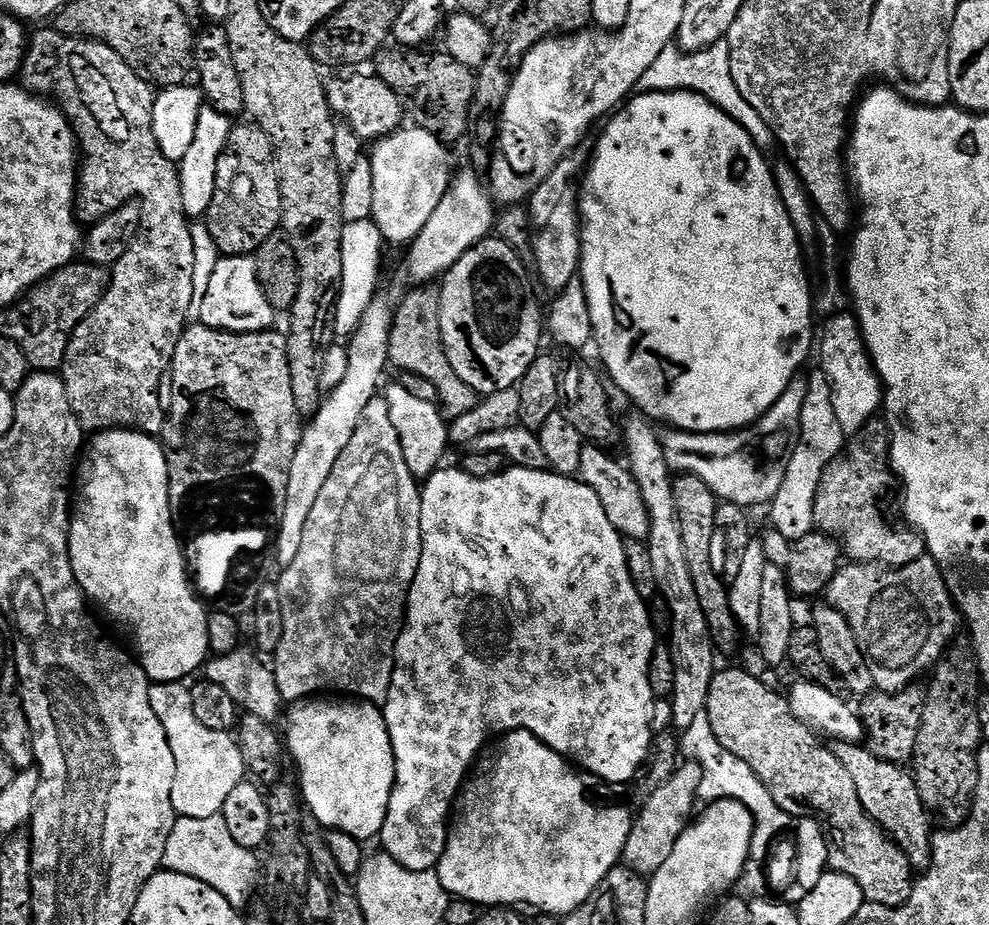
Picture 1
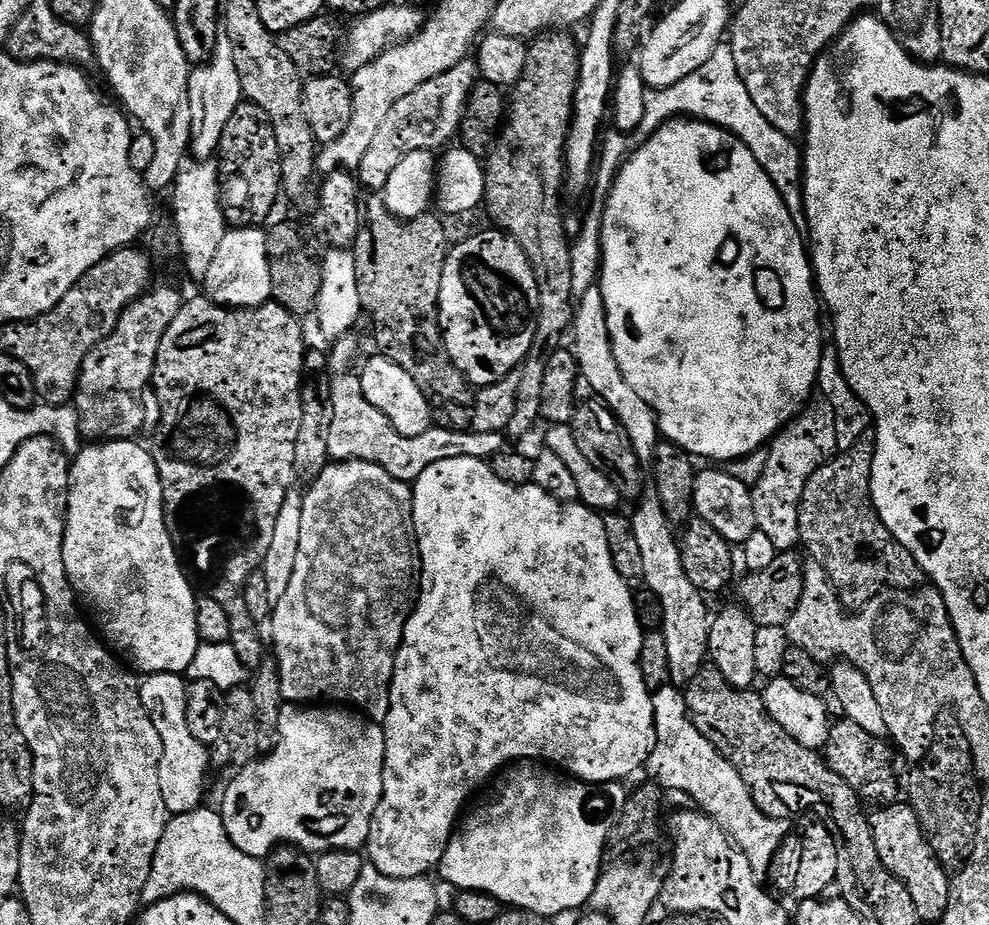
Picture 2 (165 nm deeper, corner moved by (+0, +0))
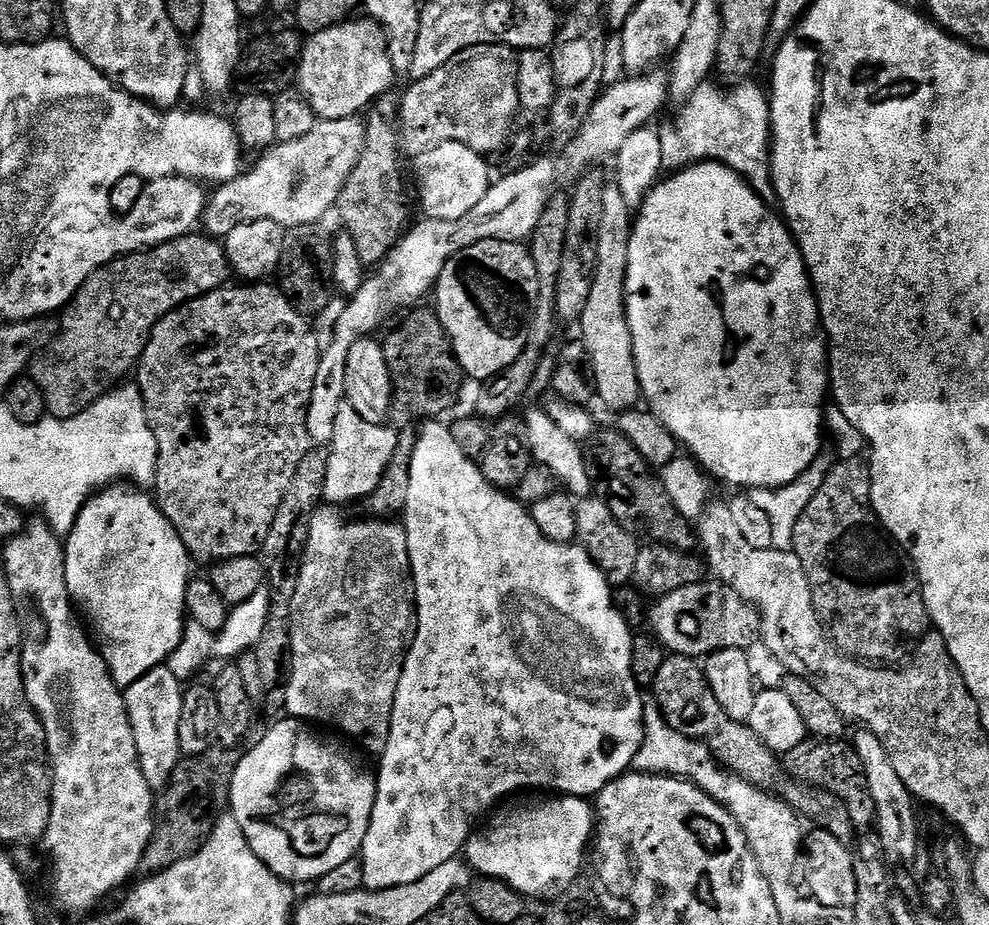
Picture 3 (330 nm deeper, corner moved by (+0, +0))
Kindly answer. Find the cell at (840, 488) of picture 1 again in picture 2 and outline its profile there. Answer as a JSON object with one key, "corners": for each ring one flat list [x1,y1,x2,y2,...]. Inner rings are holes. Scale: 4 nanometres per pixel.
{"corners":[[861,442,849,452,841,452,833,457,828,464,813,474,802,493,798,510,798,526,800,527,800,544,803,551,811,559,817,560,826,570,837,589,844,588,842,604,845,609,852,610,873,600,879,592,885,590,915,590,925,583,924,571,914,562,914,554,902,546,886,530,882,518,876,513,872,504,872,454,871,443]]}

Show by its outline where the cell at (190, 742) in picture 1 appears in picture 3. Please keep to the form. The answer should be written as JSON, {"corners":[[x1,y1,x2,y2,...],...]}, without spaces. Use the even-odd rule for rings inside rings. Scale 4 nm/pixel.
{"corners":[[167,666,150,670,124,692,130,726,134,732,134,746,138,746,138,762,148,785,163,790,182,759,178,742,178,722,182,718,184,688]]}

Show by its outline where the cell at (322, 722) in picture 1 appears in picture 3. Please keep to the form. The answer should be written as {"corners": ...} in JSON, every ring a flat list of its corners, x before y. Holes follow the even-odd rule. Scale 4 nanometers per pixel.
{"corners":[[284,718,252,749,241,755,230,790,230,813,237,819,246,842,273,874,285,882,320,880,330,870,350,862,364,845,366,830,376,801,376,778,367,772,346,749,311,732,307,723]]}

